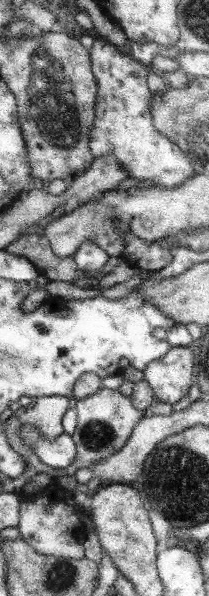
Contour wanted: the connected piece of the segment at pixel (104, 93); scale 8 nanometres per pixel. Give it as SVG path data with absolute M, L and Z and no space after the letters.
M93 40L89 49L89 59L92 61L92 72L97 81L97 98L94 103L94 131L89 131L89 150L94 151L98 158L114 156L125 169L129 177L139 180L140 186L174 187L182 185L186 178L192 175L192 154L182 152L178 146L166 139L153 126L150 91L146 89L146 67L140 62L132 61L130 57L118 53L112 45L104 41Z

